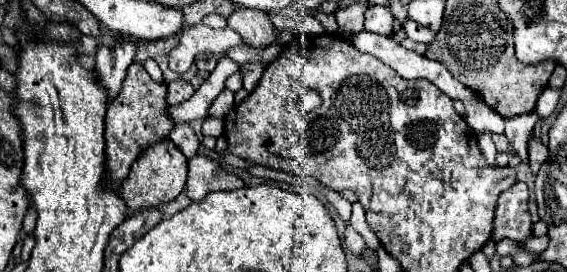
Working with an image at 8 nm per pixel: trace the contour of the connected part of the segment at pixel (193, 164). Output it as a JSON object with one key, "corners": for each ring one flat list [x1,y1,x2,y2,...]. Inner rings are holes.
{"corners":[[195,156,189,160,189,178,187,178,187,196,193,202,201,202,213,190,237,190,245,182,223,170,217,162,207,156]]}

